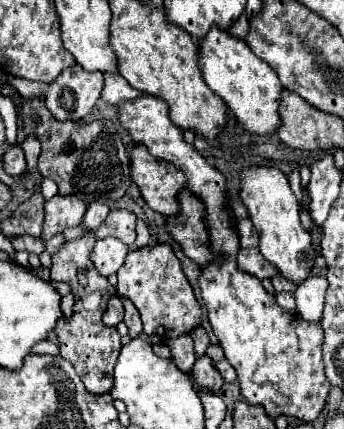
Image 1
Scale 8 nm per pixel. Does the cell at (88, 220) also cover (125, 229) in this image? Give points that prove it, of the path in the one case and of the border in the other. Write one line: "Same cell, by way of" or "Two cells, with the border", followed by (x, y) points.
Two cells, with the border (94, 232), (105, 222), (105, 219), (107, 218), (107, 215), (110, 213), (110, 210), (112, 208)

